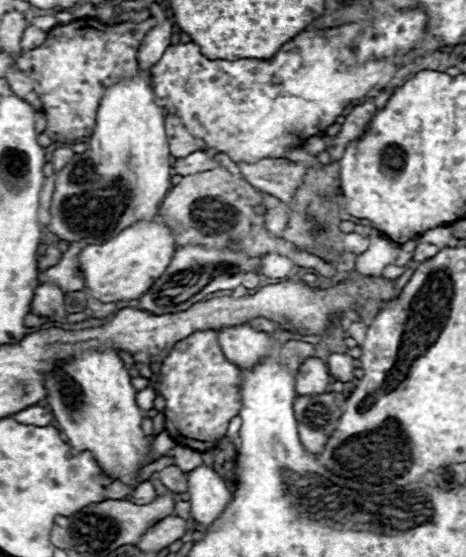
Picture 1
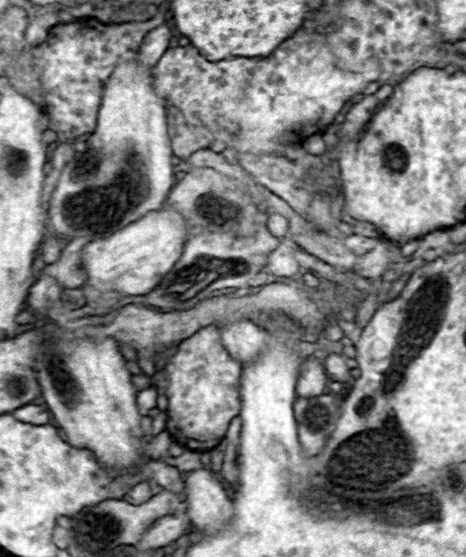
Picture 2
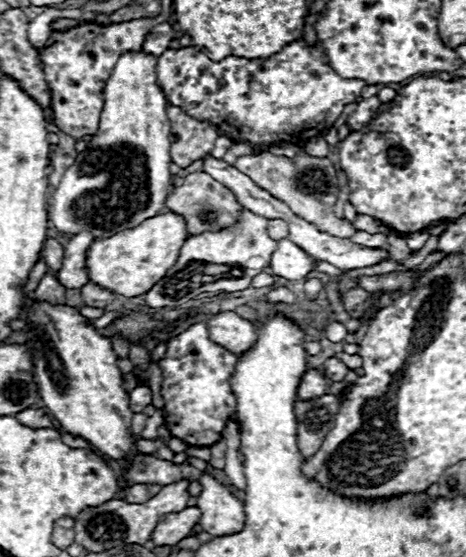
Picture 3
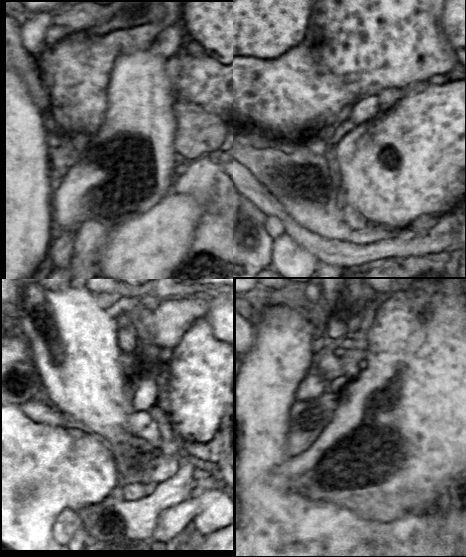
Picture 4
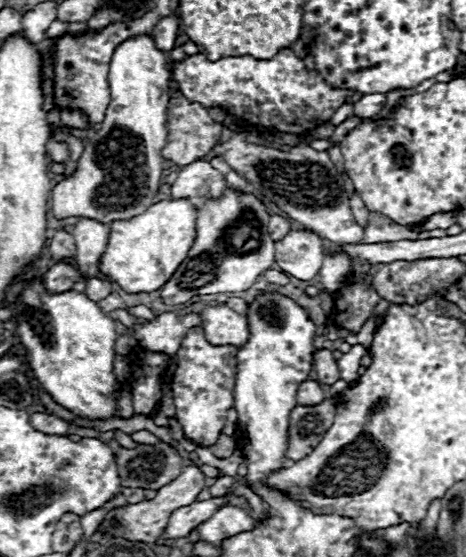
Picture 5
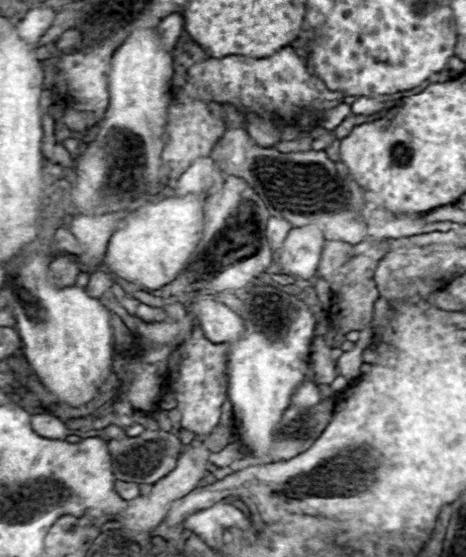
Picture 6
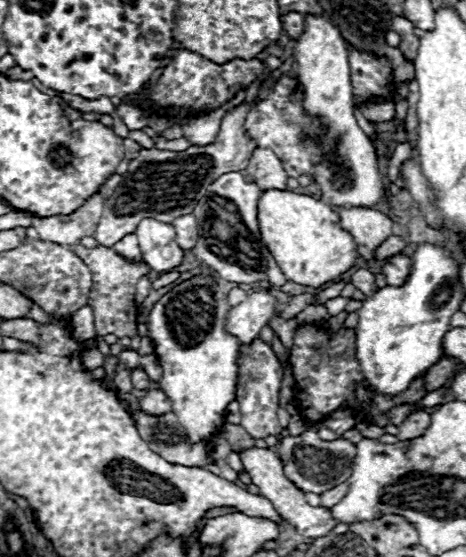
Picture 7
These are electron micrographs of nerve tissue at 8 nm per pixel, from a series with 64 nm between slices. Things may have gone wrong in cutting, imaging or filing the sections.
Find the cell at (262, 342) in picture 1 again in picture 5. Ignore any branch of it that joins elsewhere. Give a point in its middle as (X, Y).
(223, 327)

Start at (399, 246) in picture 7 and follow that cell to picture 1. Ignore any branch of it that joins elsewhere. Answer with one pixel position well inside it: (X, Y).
(49, 260)

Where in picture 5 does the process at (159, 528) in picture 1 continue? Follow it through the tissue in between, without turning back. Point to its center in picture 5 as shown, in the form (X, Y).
(182, 522)

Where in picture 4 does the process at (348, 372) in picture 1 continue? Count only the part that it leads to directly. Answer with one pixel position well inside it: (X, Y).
(332, 367)

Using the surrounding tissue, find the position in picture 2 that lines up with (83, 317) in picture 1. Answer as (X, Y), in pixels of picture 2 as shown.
(81, 314)

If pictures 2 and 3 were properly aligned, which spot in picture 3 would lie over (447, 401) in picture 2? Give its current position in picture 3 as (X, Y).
(449, 399)

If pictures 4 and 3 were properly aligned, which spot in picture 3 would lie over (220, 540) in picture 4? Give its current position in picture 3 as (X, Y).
(231, 546)

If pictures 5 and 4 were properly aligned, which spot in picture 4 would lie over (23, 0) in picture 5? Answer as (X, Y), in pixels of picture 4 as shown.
(20, 10)

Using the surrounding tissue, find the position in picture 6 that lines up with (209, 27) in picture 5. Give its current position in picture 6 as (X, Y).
(212, 26)

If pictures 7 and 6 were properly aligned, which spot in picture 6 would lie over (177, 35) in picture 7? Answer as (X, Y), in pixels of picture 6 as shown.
(291, 33)

